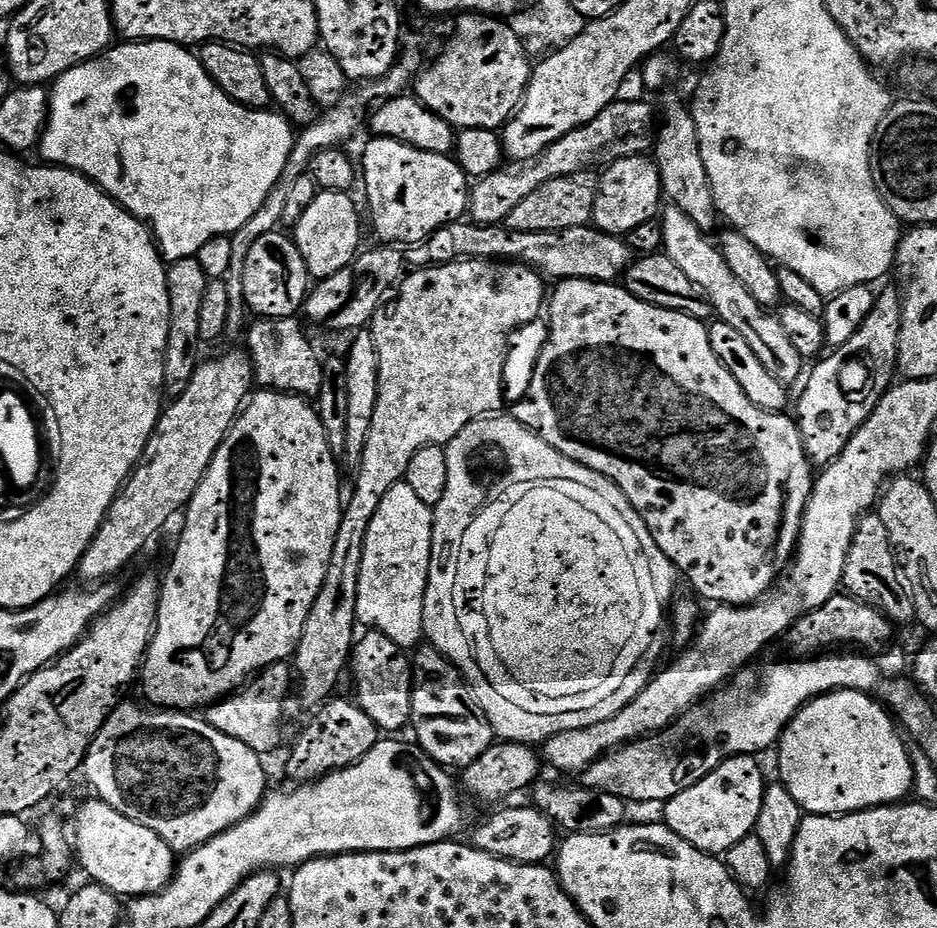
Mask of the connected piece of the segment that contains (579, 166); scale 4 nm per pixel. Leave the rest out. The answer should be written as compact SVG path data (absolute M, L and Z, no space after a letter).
M618 98L598 118L586 122L580 128L570 130L551 144L535 160L521 160L509 163L489 176L477 179L470 192L470 216L477 224L504 224L510 210L522 202L534 190L554 178L566 178L566 174L578 174L599 169L618 162L622 158L642 156L653 151L658 139L658 112L644 100L624 100Z

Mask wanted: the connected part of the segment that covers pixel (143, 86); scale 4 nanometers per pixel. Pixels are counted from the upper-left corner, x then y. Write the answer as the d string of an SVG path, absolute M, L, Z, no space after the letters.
M165 40L118 44L109 47L107 52L97 56L95 60L74 66L51 85L48 123L38 152L45 156L43 159L49 165L81 172L86 179L93 180L103 192L107 192L113 200L117 200L131 216L137 216L139 220L144 221L168 264L179 260L191 260L199 254L202 246L206 246L206 242L210 242L210 238L232 236L238 230L242 230L242 226L246 226L246 222L250 222L254 214L258 214L270 190L274 190L278 178L282 178L282 170L286 170L286 162L290 158L294 143L293 125L288 117L279 111L247 108L245 104L237 104L235 100L231 100L209 78L199 59L193 53L192 56L188 53L191 51L187 47L171 44Z

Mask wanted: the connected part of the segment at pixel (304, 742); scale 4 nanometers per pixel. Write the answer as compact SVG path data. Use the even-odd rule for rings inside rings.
M329 699L317 711L321 712L309 722L289 754L284 772L293 780L293 785L315 784L331 772L349 768L363 756L370 754L370 750L374 750L374 746L381 740L380 727L376 725L374 718L370 718L370 714L366 714L366 710L362 710L360 705L351 699L336 699Z

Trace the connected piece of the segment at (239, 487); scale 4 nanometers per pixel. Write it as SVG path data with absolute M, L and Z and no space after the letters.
M257 391L237 416L227 438L214 454L198 490L192 496L191 502L186 505L186 515L183 517L184 533L176 544L176 553L168 564L168 573L162 576L156 633L152 635L148 654L144 657L142 665L142 684L144 680L144 692L148 695L149 705L159 706L164 710L207 709L216 701L243 689L253 677L270 665L287 661L295 653L304 634L310 610L322 590L322 582L326 578L328 563L336 545L342 515L340 472L336 469L338 456L330 446L328 435L320 421L319 411L308 404L311 403L305 397L294 396L291 392Z

